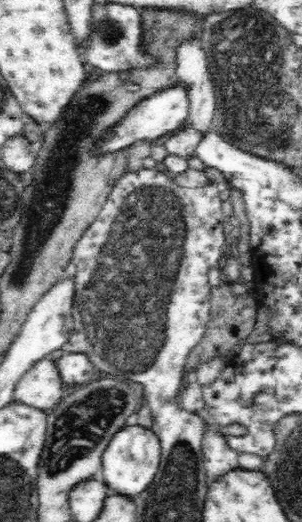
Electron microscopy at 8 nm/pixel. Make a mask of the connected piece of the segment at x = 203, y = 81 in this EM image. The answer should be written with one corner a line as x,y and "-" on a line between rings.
189,35
176,41
174,45
176,77
185,88
188,99
188,124
206,134
212,130
211,119
217,103
215,80
208,66
205,50
201,46
199,35

